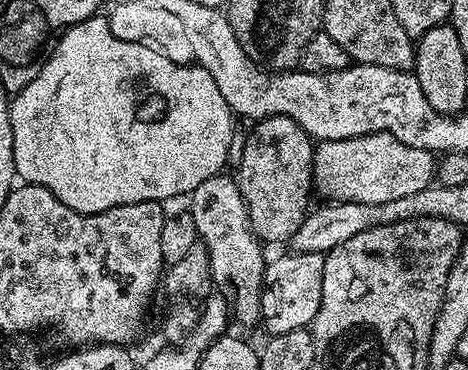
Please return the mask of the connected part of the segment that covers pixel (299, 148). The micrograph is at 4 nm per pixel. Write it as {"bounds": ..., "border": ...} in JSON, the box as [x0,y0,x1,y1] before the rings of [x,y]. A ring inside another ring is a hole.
{"bounds":[235,116,314,244],"border":[[[268,116],[252,125],[249,137],[245,140],[245,149],[241,152],[241,165],[235,171],[235,179],[239,186],[239,194],[243,194],[243,202],[249,215],[249,229],[262,242],[277,244],[280,240],[292,241],[293,235],[305,221],[310,211],[309,190],[314,189],[313,183],[313,150],[314,141],[291,118],[286,116]]]}

